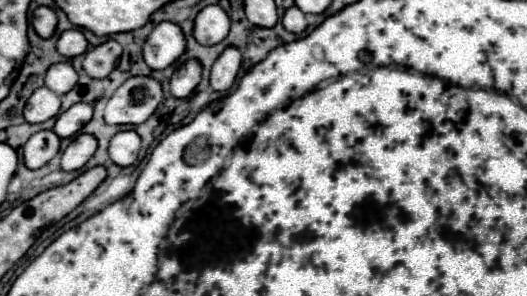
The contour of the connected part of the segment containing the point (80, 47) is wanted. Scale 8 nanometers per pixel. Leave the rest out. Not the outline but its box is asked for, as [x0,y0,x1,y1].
[56,29,88,59]

